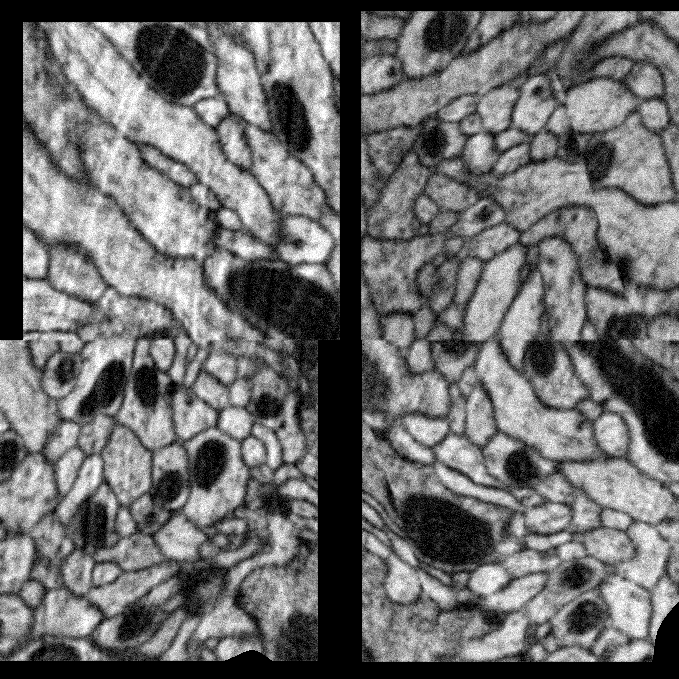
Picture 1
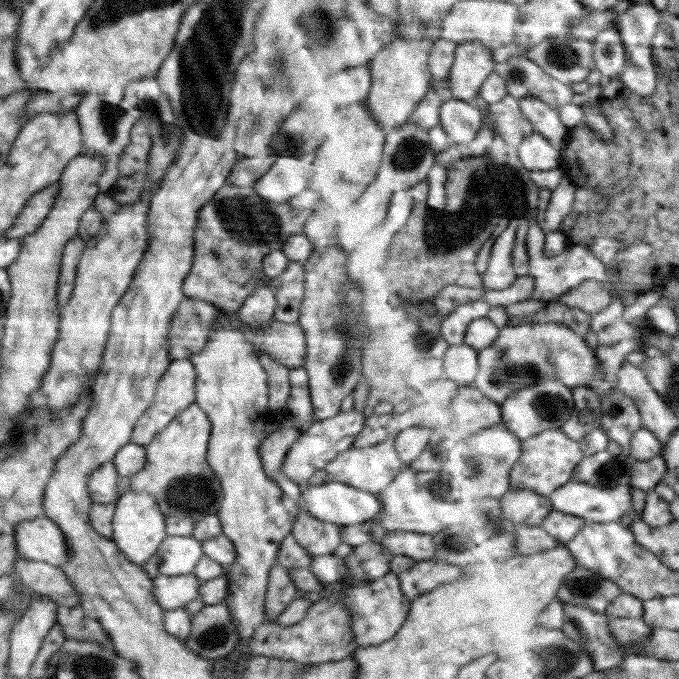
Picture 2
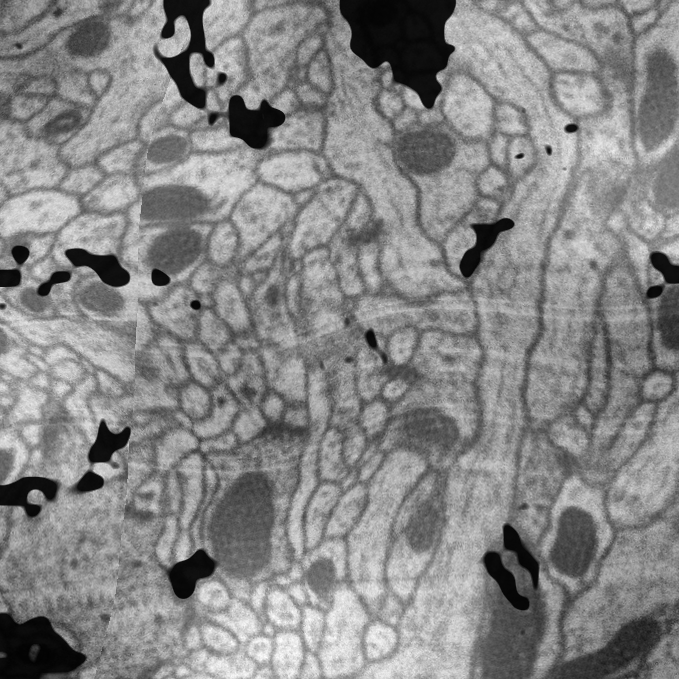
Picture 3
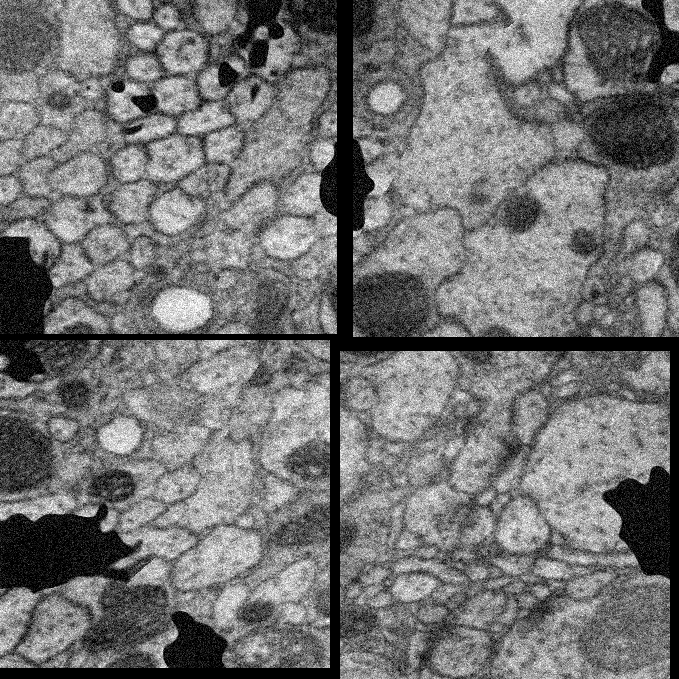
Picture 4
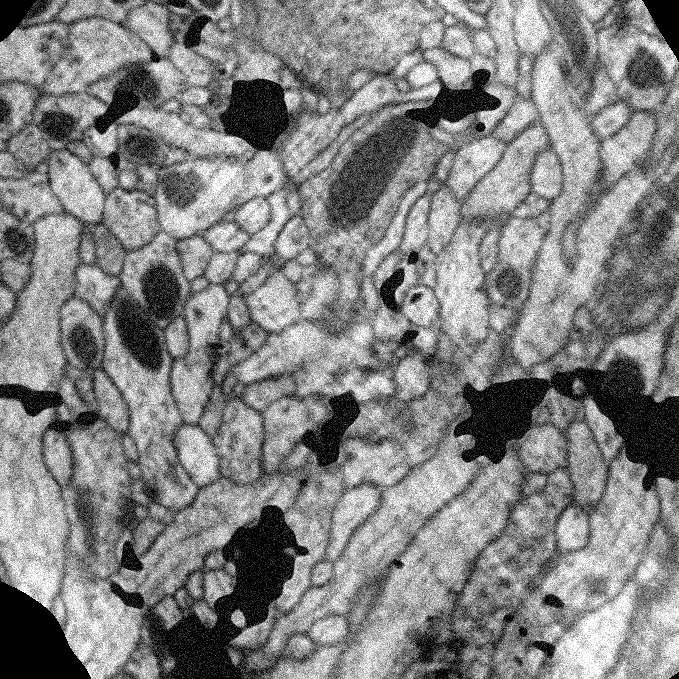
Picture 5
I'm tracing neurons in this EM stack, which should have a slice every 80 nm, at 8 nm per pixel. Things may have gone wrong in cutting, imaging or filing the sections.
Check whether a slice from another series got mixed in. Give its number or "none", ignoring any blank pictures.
4

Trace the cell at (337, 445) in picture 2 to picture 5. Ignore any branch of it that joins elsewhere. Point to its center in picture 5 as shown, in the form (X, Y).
(239, 444)

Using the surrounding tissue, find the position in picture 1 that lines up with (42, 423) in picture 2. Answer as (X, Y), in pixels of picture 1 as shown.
(37, 55)

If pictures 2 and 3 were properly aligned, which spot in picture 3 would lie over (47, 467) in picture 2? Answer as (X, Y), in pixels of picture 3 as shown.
(575, 168)

